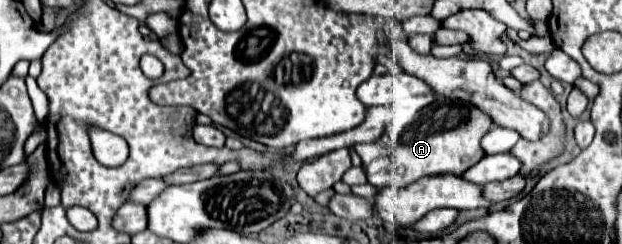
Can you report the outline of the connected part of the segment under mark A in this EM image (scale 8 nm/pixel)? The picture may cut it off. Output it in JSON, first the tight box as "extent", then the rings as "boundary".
{"extent":[354,96,494,188],"boundary":[[[440,96],[436,102],[420,110],[408,126],[398,128],[388,124],[386,132],[374,144],[356,144],[354,150],[362,158],[364,172],[372,186],[404,188],[424,176],[446,172],[462,176],[462,172],[484,158],[480,140],[492,128],[492,124],[494,122],[488,114],[476,110],[468,102]]]}

